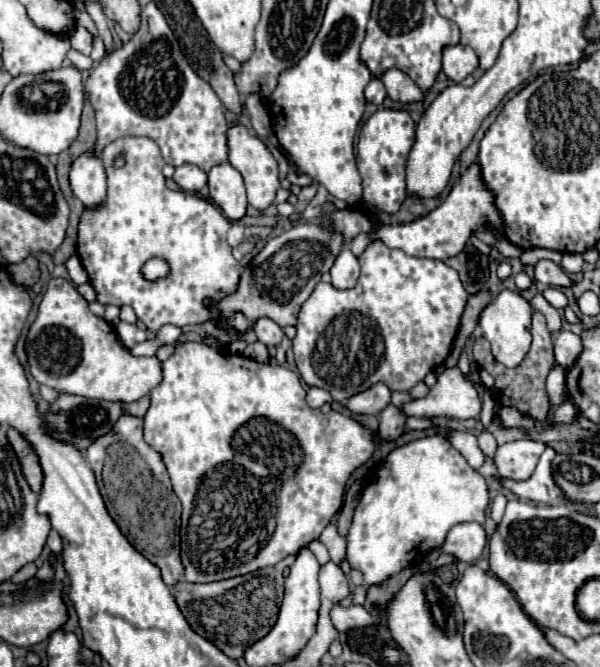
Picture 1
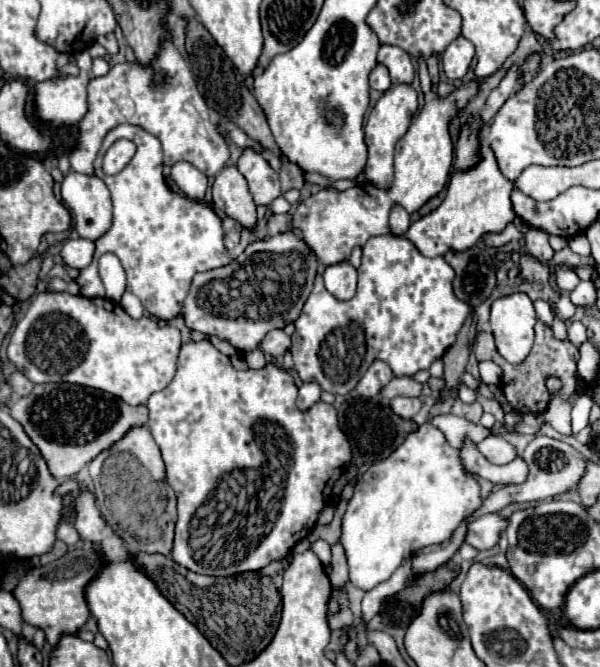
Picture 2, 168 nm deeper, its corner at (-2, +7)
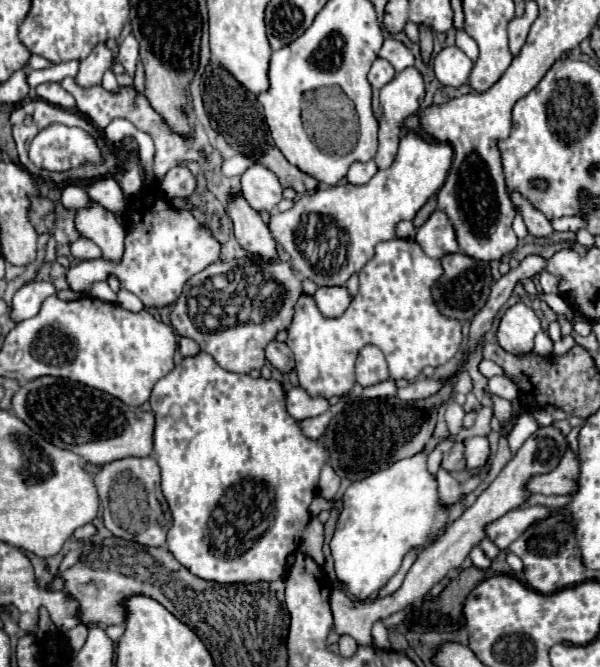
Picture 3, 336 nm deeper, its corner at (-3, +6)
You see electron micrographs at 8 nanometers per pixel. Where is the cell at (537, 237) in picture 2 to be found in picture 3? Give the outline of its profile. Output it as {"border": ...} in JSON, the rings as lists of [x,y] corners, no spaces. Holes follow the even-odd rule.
{"border":[[[512,192],[510,196],[512,196],[514,206],[520,210],[530,236],[534,236],[534,238],[552,238],[556,234],[556,230],[552,228],[550,220],[546,220],[546,216],[542,212],[538,212],[536,208],[532,208],[520,194]]]}

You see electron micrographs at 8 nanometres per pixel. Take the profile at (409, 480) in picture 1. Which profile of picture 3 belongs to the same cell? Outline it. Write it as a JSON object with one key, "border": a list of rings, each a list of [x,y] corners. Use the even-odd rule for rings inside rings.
{"border":[[[422,450],[410,458],[402,458],[394,462],[392,466],[378,470],[364,480],[356,480],[348,486],[344,492],[344,510],[338,518],[334,538],[330,542],[332,558],[334,558],[334,568],[338,580],[342,580],[350,594],[358,600],[366,600],[372,594],[376,594],[400,568],[402,558],[414,550],[414,548],[424,548],[428,542],[432,542],[438,532],[446,526],[450,508],[440,502],[440,492],[438,492],[438,482],[436,478],[428,472],[426,468],[428,462],[428,450]]]}

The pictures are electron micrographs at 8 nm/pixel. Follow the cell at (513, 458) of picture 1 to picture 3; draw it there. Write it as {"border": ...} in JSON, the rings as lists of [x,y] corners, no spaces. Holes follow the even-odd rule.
{"border":[[[476,436],[464,440],[464,444],[466,444],[464,456],[468,460],[468,466],[474,470],[482,468],[490,458],[490,440],[486,436]]]}

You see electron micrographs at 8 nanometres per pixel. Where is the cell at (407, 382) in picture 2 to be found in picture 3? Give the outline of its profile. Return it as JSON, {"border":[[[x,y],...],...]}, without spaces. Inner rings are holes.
{"border":[[[386,380],[374,386],[364,388],[364,396],[366,398],[388,398],[388,396],[396,396],[396,382],[394,380]]]}

